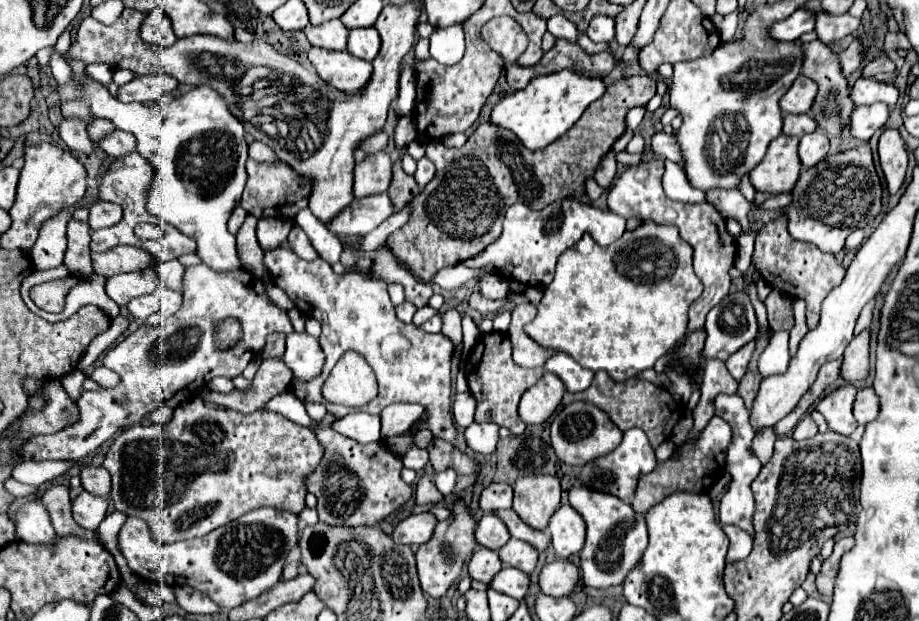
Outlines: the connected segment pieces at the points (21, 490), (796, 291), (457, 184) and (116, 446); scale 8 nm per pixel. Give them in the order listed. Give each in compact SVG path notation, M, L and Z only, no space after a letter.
M9 478L7 482L5 482L5 486L7 486L7 490L17 498L17 496L37 496L39 494L39 488L37 486L29 486L29 484L21 484L21 482L17 482L17 480L13 480L13 478Z
M781 214L779 218L767 222L761 228L761 232L757 234L755 252L753 252L753 270L759 272L759 276L769 286L779 290L781 294L805 300L805 304L807 304L807 326L811 330L819 322L819 308L821 308L823 298L837 284L843 282L845 268L837 262L837 258L833 254L825 254L809 242L799 242L799 240L791 238L785 218L787 216Z
M623 76L611 82L601 100L589 104L585 116L565 136L541 150L525 148L513 132L493 122L479 124L459 150L431 142L427 156L435 162L437 174L411 200L409 220L387 238L395 258L413 276L431 282L441 268L469 260L497 240L505 210L517 200L533 210L543 210L561 198L581 198L585 194L585 178L595 174L601 158L627 130L627 112L635 106L645 106L655 96L655 84L651 76Z
M193 398L177 406L173 420L163 426L159 436L157 424L153 422L139 422L123 430L111 444L101 466L107 468L113 478L111 500L115 510L147 522L159 544L173 544L177 540L205 536L257 506L275 506L299 514L305 508L305 476L319 464L321 456L323 448L313 432L277 412L257 410L245 416Z

